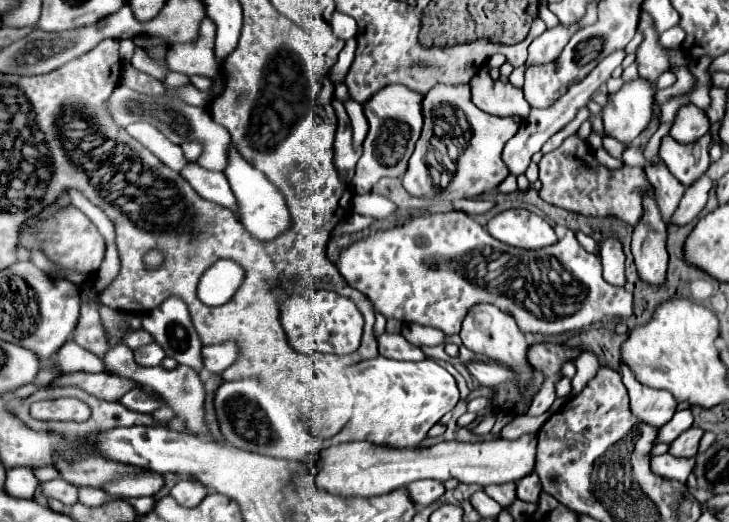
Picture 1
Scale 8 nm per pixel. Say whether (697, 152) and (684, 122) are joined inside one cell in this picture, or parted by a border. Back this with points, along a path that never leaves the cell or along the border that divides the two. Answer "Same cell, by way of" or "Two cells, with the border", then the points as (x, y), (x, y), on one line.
Two cells, with the border (669, 134), (680, 143), (692, 144), (693, 142), (697, 142), (697, 140), (700, 140), (708, 132)

